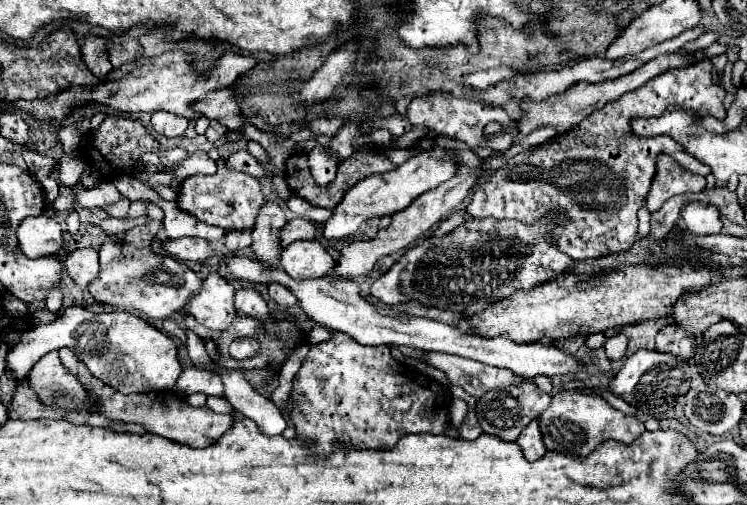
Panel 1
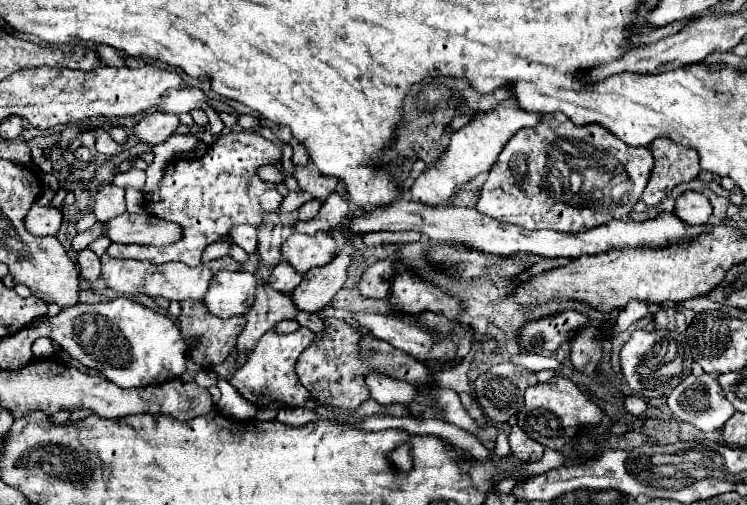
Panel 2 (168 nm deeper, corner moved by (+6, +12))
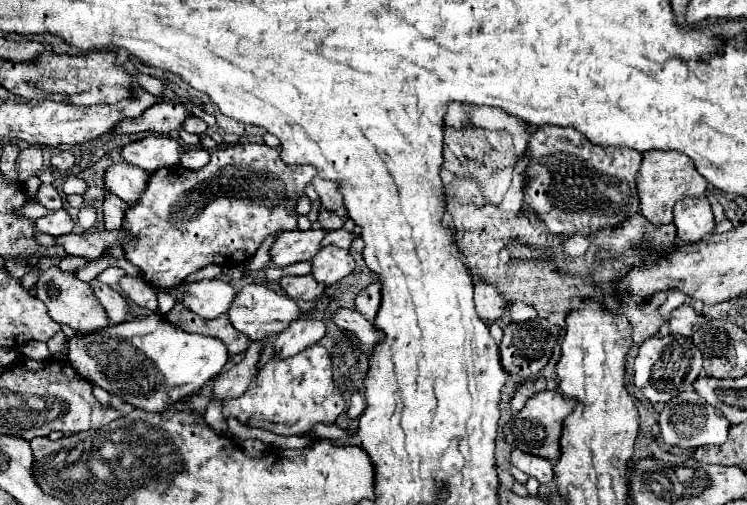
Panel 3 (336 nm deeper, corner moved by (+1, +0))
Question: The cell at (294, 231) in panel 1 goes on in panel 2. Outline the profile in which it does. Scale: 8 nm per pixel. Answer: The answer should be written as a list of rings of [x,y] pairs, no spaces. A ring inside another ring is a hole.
[[[309,200],[299,208],[299,218],[301,220],[311,220],[321,208],[321,200]]]

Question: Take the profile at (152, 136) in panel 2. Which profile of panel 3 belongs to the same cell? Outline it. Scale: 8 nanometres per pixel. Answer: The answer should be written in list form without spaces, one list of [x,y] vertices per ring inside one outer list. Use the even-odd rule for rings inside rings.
[[[148,134],[146,138],[124,146],[120,154],[128,164],[140,166],[146,172],[156,172],[158,168],[180,162],[180,144],[170,136]]]

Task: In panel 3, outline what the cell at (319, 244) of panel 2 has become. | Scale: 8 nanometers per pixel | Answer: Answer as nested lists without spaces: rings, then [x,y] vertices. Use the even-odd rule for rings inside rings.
[[[324,246],[312,258],[312,276],[324,286],[336,284],[344,276],[348,276],[352,270],[354,270],[354,258],[350,256],[348,250]]]

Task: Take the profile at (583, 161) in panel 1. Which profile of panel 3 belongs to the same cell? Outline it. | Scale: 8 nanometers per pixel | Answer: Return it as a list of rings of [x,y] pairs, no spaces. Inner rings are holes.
[[[538,126],[526,156],[526,182],[522,210],[544,222],[548,232],[558,236],[590,236],[606,226],[616,228],[638,214],[636,176],[642,166],[642,152],[630,148],[604,148],[590,144],[574,128]]]

